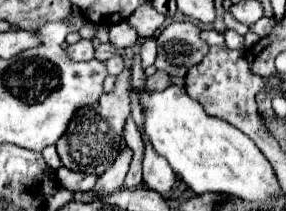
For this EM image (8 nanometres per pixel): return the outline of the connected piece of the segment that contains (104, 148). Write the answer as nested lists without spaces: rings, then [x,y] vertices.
[[[124,68],[116,76],[114,90],[110,94],[102,94],[94,106],[84,106],[74,114],[70,120],[70,126],[66,128],[66,136],[62,136],[56,142],[58,156],[62,160],[62,166],[74,172],[84,172],[84,174],[102,174],[108,170],[110,164],[114,164],[114,158],[126,148],[126,142],[122,138],[124,134],[124,124],[130,116],[130,68]]]

